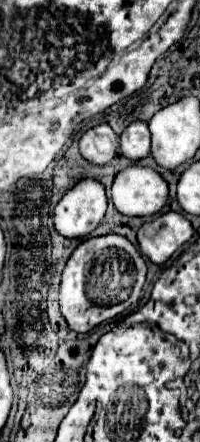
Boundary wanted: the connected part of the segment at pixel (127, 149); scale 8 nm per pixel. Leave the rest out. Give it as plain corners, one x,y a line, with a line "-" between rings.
132,121
120,135
122,155
128,159
144,159
150,153
150,129
146,121

